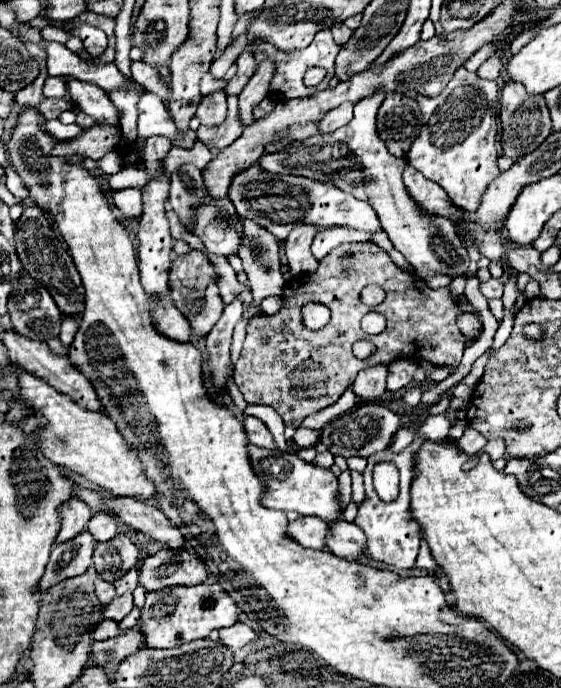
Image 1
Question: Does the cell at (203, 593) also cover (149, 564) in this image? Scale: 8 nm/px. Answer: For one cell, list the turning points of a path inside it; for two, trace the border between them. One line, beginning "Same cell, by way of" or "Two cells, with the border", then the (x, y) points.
Two cells, with the border (147, 593), (156, 590), (166, 589), (167, 587), (177, 585), (195, 586), (209, 581)

